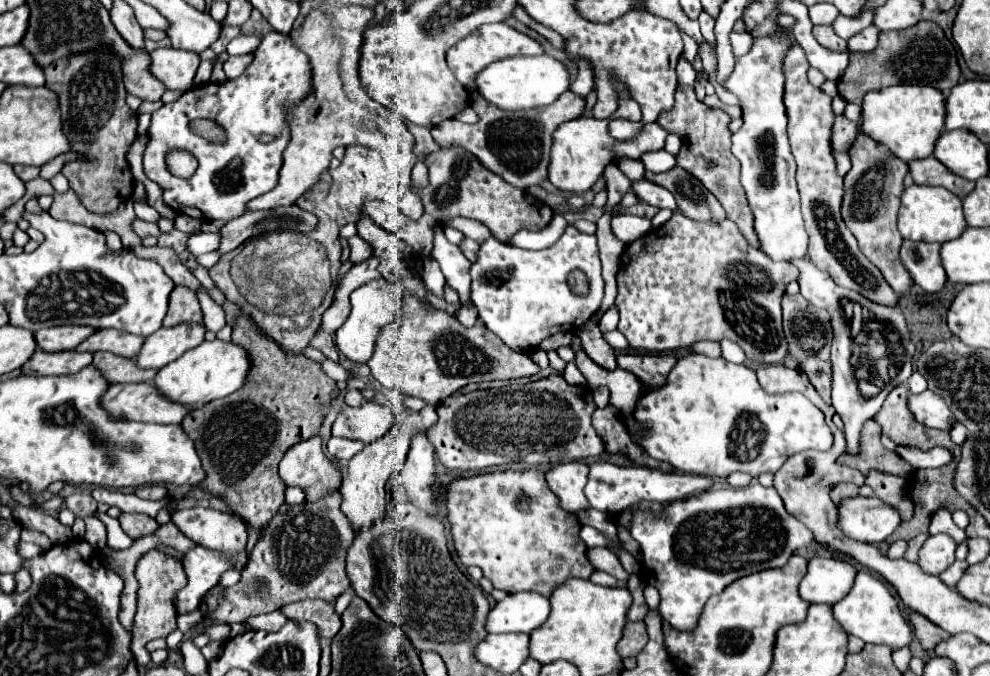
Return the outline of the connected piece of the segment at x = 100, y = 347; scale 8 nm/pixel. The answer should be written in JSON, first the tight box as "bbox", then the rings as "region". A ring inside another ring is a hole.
{"bbox":[78,330,144,358],"region":[[[96,330],[90,338],[78,344],[78,352],[112,352],[116,356],[134,358],[142,346],[144,338],[120,332],[120,330]]]}

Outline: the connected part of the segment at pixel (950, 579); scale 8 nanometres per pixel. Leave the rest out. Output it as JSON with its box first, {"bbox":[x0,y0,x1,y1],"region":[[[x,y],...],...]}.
{"bbox":[940,562,968,586],"region":[[[954,562],[950,568],[946,568],[942,574],[940,574],[940,580],[946,584],[946,586],[956,586],[956,582],[962,578],[962,574],[964,574],[964,570],[968,568],[968,564],[966,562]]]}

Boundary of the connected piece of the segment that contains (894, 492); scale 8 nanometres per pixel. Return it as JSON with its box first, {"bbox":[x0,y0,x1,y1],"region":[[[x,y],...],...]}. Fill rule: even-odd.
{"bbox":[866,470,914,520],"region":[[[872,470],[866,474],[866,484],[874,490],[876,498],[884,500],[888,506],[894,506],[896,512],[900,512],[902,520],[912,518],[914,508],[912,502],[904,496],[904,478]]]}

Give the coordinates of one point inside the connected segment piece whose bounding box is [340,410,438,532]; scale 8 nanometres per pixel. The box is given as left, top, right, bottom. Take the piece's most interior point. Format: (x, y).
(364, 501)

